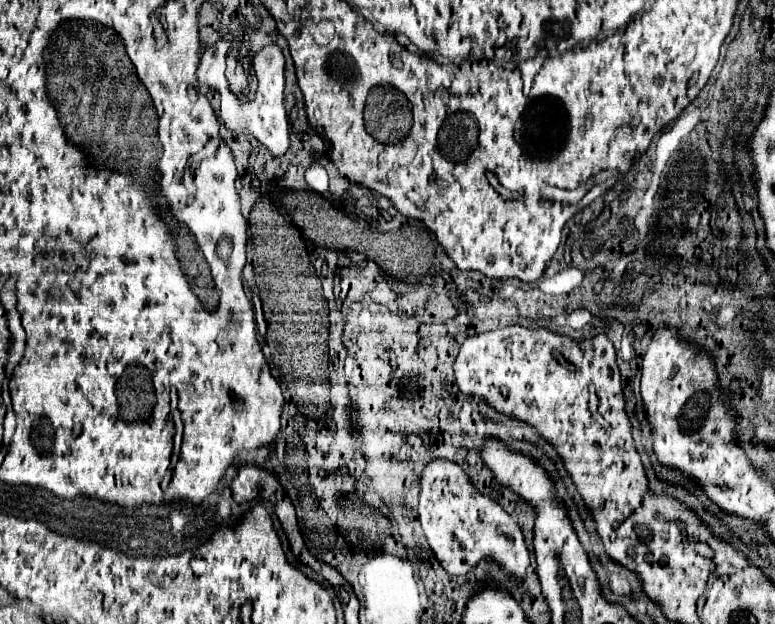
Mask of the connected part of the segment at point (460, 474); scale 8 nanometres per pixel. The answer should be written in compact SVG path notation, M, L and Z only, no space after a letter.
M435 460L425 466L417 512L429 548L447 574L465 576L481 562L495 562L517 588L525 586L531 560L521 526L517 526L495 500L479 494L459 464Z

